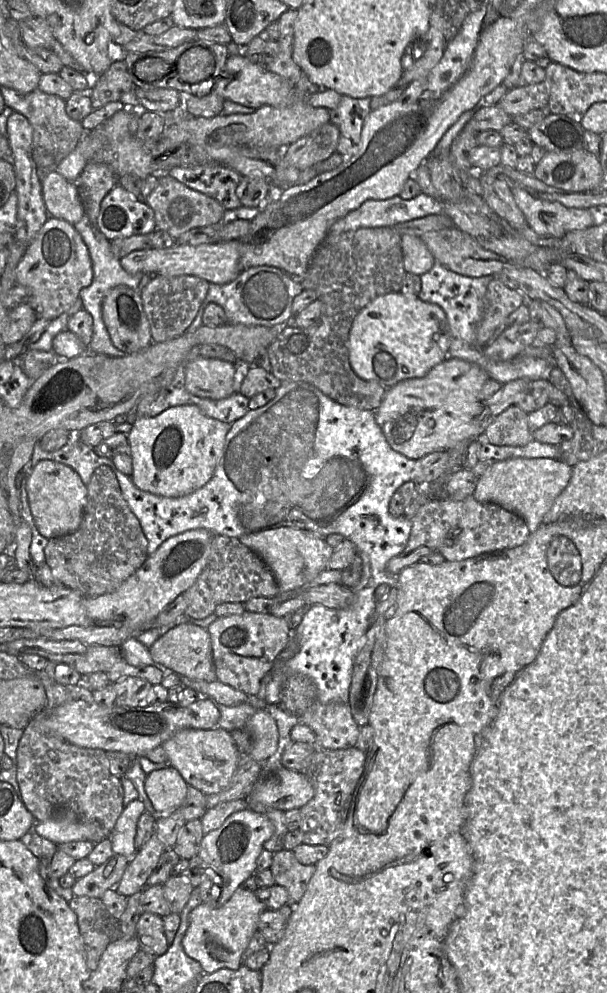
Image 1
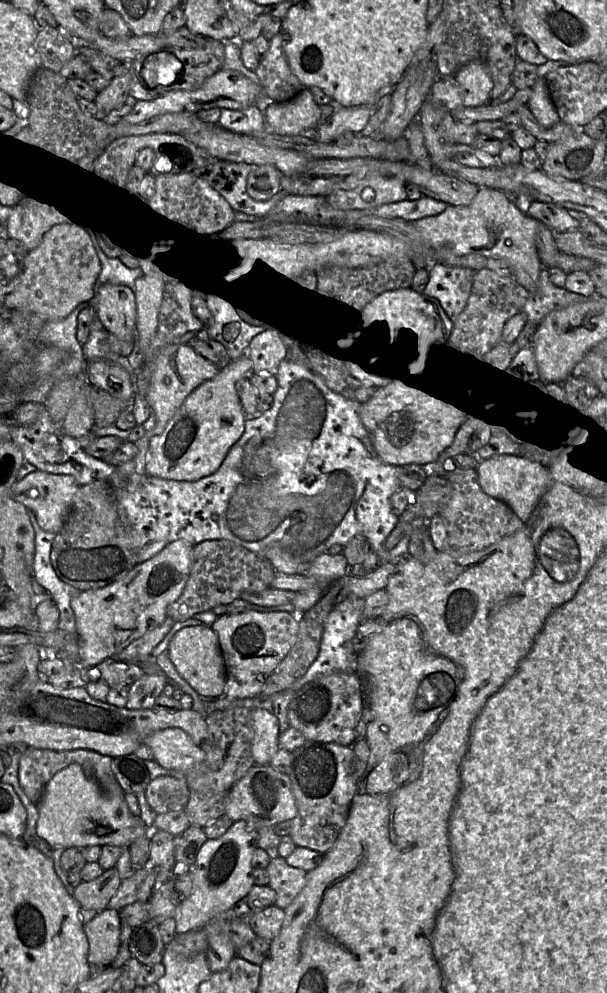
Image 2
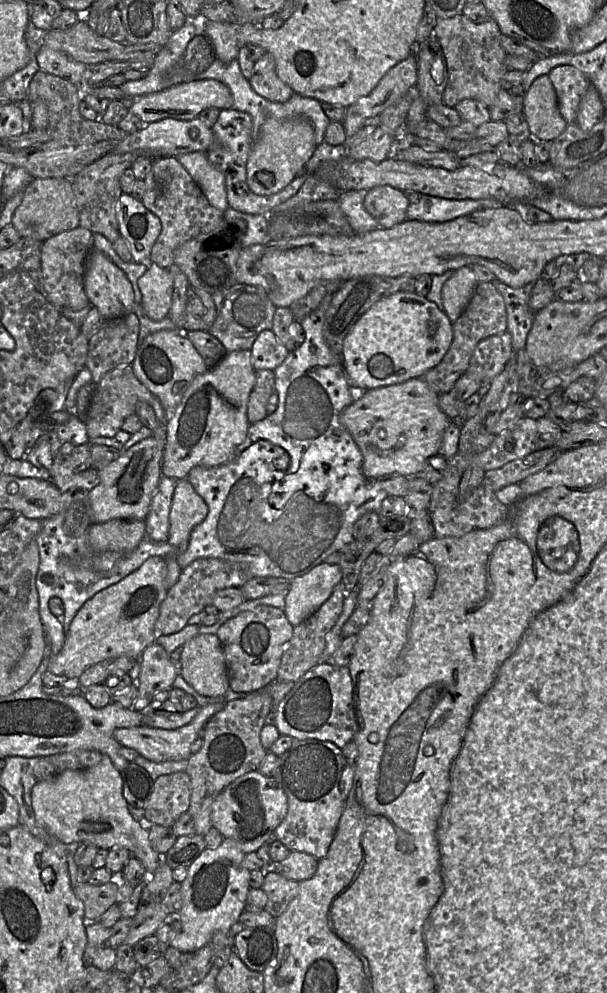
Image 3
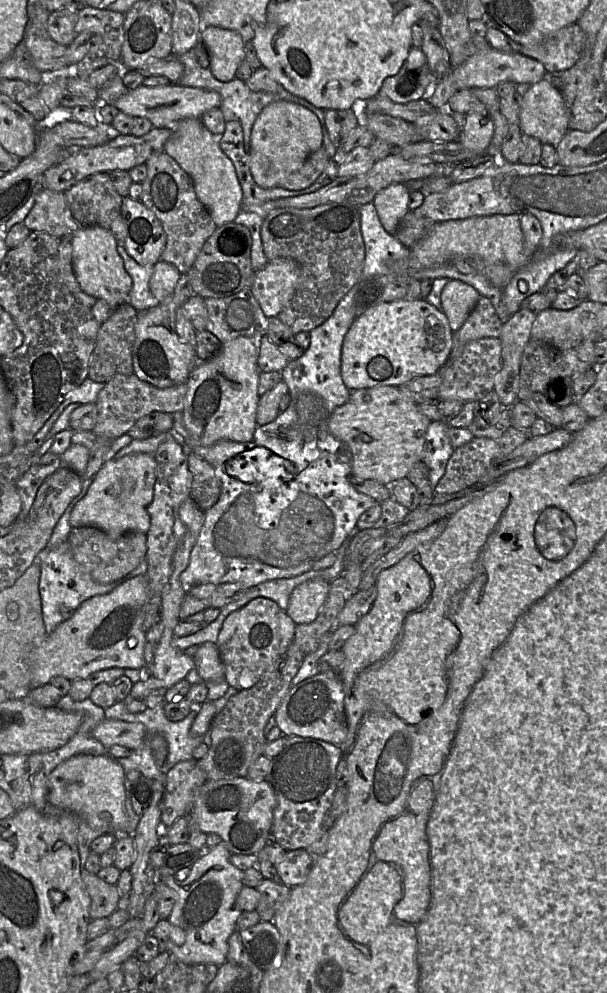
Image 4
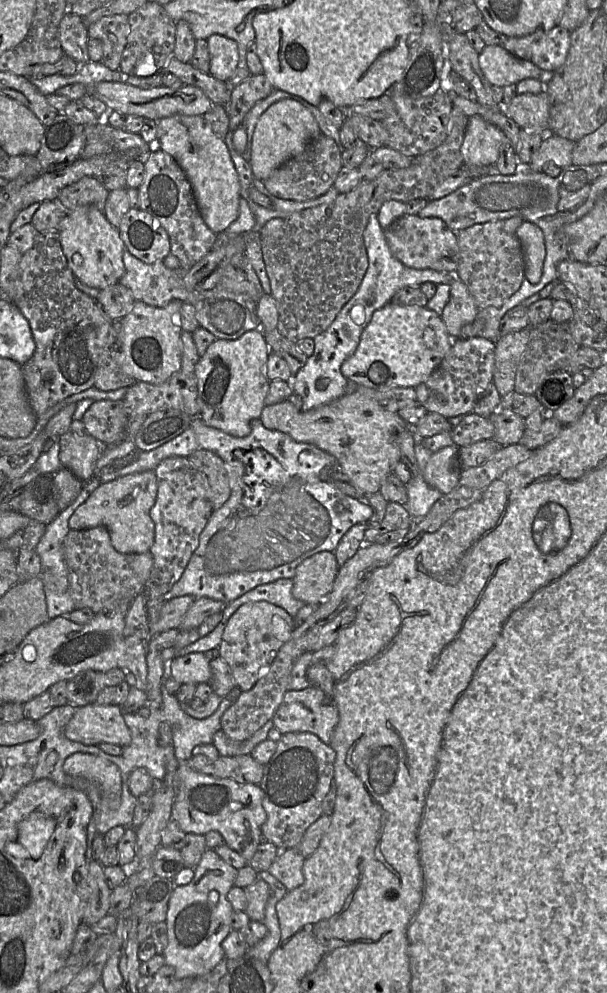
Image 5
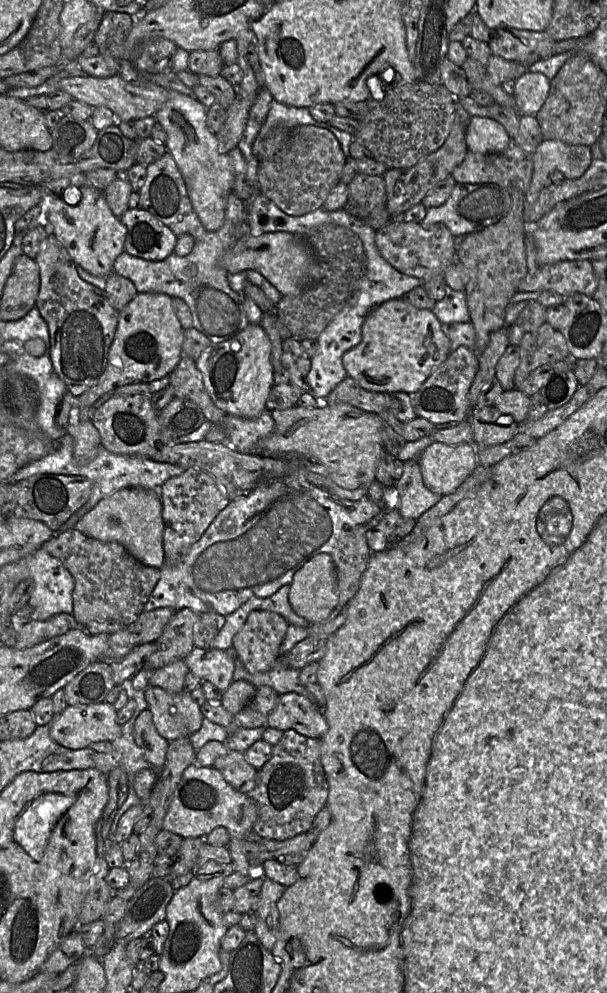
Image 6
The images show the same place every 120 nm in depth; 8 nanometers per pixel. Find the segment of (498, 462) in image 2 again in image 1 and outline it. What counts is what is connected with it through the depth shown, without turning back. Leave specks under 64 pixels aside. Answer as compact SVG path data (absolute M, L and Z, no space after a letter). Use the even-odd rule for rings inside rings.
M509 458L495 461L477 482L473 497L478 502L498 504L520 516L530 533L536 531L556 498L567 487L572 467L560 459L551 458Z

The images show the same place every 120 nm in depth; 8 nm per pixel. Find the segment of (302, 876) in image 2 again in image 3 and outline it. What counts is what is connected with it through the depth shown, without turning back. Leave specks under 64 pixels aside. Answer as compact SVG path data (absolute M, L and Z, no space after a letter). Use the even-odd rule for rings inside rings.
M279 871L265 873L261 889L267 895L264 910L273 917L281 915L298 893L299 882L284 877Z

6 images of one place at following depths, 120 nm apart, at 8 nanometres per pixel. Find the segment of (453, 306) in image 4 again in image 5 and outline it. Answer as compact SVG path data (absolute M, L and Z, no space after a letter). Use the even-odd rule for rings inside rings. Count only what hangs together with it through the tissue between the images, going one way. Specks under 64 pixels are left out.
M457 277L450 282L450 299L442 312L442 319L452 339L457 339L461 329L474 321L479 312L473 296Z

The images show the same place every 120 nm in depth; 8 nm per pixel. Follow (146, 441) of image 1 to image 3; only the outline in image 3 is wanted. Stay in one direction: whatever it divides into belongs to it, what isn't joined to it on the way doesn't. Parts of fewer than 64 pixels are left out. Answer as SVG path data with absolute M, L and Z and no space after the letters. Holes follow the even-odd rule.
M250 350L227 353L218 364L193 379L167 422L167 439L161 465L162 475L175 479L186 478L194 467L216 467L231 461L237 455L237 449L246 439L250 426L247 405L255 380L256 370L252 364Z

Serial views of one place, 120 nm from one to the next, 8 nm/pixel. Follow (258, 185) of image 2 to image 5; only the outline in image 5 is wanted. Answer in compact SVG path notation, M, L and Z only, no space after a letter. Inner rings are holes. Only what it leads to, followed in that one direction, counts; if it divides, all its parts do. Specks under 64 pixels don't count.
M293 99L272 104L259 118L251 149L251 167L256 179L264 181L289 159L300 154L310 141L320 136L321 129L309 109Z

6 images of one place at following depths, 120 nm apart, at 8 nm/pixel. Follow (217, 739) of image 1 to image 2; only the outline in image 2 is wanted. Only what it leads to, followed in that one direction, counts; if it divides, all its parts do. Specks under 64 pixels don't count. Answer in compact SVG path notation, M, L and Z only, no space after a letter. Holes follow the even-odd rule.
M181 728L155 731L142 744L151 749L154 760L166 769L187 773L205 760L203 749Z

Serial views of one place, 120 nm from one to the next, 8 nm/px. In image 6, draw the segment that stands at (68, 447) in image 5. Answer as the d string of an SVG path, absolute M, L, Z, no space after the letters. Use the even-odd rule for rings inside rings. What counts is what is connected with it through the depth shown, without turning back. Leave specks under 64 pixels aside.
M74 419L67 425L66 432L74 440L73 459L78 465L87 465L97 457L102 443L91 420L81 422Z

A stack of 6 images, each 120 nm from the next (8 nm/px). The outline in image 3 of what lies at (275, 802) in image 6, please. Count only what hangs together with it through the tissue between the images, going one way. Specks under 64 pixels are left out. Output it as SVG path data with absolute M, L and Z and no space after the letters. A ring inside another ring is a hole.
M296 739L291 747L279 756L279 766L274 778L286 794L288 809L284 819L274 830L273 836L290 851L304 852L317 860L328 853L346 802L340 792L340 778L346 764L341 748L330 741L318 739Z

